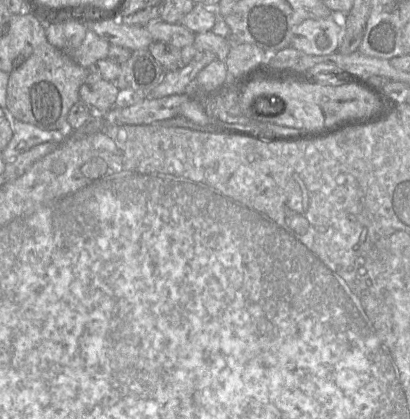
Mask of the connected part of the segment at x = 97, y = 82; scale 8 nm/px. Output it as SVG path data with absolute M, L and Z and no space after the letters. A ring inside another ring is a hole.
M89 73L79 88L79 97L95 113L106 113L115 106L119 88L115 82L103 79L98 74Z

